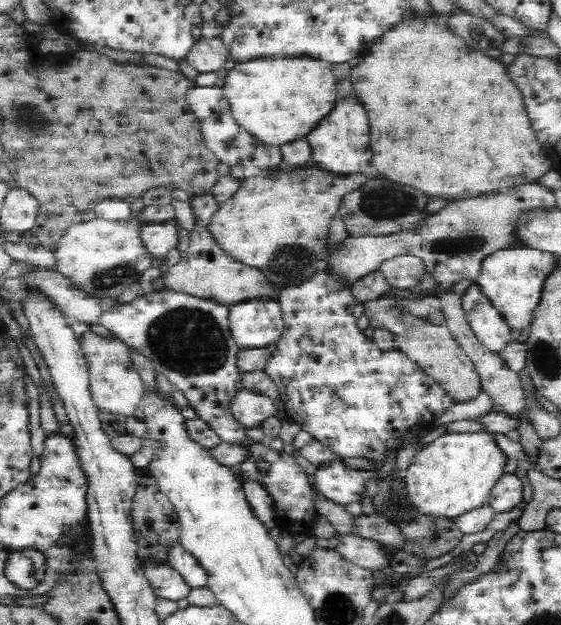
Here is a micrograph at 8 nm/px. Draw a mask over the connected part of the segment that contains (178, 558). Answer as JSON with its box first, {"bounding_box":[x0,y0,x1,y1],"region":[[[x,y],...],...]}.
{"bounding_box":[168,544,208,588],"region":[[[176,544],[169,551],[168,564],[176,569],[183,580],[191,588],[201,588],[208,583],[208,572],[198,563],[198,560],[183,548],[182,544]]]}

